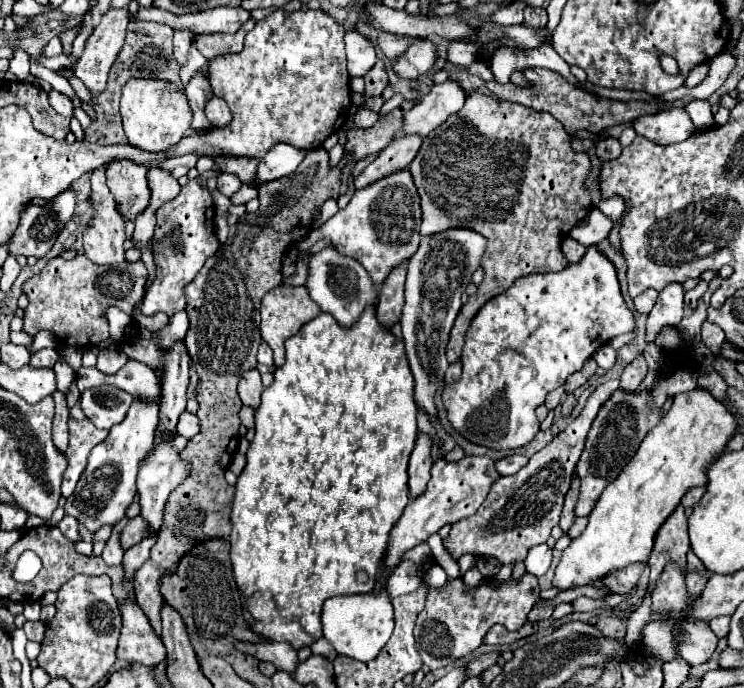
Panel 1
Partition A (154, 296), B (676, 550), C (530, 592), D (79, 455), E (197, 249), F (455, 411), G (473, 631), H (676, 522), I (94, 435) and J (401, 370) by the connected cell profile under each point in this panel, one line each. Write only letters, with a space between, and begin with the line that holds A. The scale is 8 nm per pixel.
A E
B H
C G
D I
F
J

